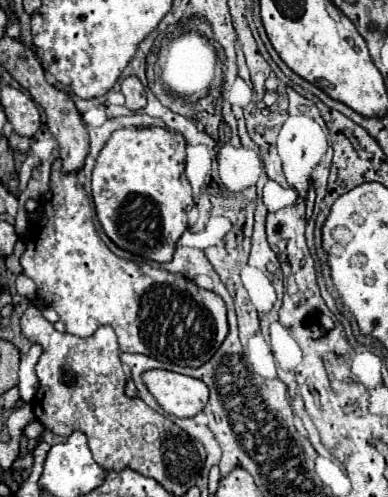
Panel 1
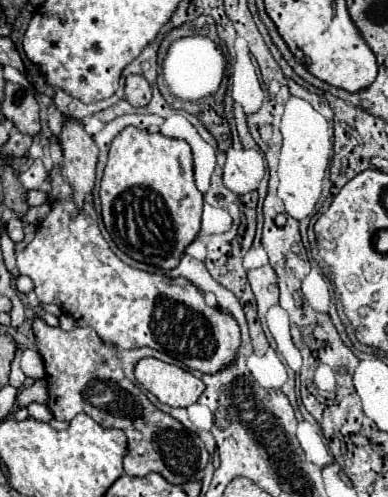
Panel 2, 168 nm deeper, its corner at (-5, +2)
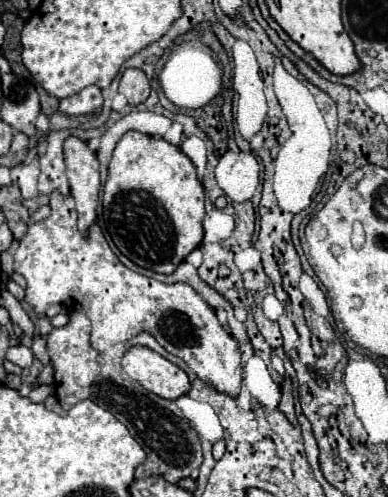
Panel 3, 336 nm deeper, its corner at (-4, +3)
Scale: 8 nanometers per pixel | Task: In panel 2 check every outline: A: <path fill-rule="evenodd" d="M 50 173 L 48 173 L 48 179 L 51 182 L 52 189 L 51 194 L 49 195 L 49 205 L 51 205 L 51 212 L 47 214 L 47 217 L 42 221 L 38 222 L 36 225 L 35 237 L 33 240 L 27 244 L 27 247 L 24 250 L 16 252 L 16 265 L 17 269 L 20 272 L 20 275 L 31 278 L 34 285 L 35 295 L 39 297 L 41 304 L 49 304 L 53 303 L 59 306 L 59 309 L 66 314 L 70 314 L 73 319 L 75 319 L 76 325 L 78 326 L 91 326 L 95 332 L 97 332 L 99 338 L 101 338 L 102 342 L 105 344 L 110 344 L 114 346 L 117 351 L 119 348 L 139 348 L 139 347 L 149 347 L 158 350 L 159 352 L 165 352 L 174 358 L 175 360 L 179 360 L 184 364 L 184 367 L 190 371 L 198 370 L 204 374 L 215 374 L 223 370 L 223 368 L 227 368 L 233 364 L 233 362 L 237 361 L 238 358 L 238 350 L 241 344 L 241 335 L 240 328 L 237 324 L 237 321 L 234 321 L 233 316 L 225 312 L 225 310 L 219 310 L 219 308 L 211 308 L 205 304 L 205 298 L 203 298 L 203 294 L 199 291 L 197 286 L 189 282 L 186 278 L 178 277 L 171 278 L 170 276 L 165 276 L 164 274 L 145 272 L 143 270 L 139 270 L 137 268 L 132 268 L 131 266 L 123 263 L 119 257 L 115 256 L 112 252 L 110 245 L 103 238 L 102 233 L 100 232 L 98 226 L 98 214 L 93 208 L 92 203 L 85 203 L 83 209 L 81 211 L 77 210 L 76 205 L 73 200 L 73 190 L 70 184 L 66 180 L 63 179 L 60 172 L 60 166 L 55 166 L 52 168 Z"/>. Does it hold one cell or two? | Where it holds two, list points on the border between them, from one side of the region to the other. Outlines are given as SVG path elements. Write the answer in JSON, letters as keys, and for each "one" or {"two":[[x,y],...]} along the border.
{"A":"one"}

